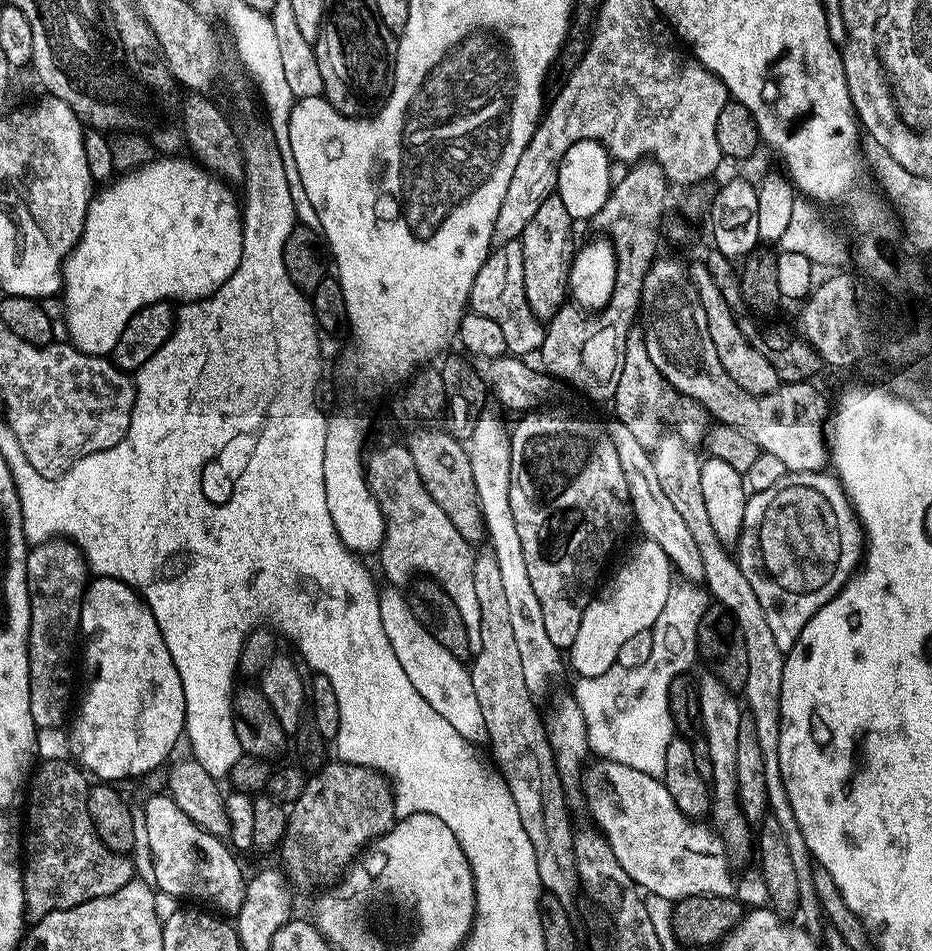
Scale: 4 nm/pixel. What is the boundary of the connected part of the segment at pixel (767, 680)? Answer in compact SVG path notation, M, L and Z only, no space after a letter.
M668 430L665 433L665 436L657 438L656 448L651 449L654 471L658 474L658 482L666 498L670 498L694 537L698 555L702 557L704 580L710 589L711 599L732 615L742 630L742 642L746 646L746 682L742 700L747 715L754 722L754 734L758 734L758 747L762 750L762 766L766 766L768 812L778 818L778 826L782 826L786 843L796 848L796 844L800 844L802 830L798 830L798 818L794 818L794 806L790 806L790 794L786 794L778 762L778 742L782 734L782 670L786 654L778 650L778 645L774 643L774 634L766 623L766 613L754 595L746 574L742 574L735 555L721 542L718 534L714 534L714 526L710 526L710 514L702 498L702 460L696 457L697 449L687 444L676 432Z

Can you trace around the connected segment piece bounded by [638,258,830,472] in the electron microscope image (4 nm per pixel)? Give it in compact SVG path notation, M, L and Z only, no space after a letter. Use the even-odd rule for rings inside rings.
M657 258L653 261L645 281L642 282L638 328L644 338L646 354L650 354L650 362L654 362L664 381L677 388L682 396L688 396L694 402L701 404L713 421L728 424L731 428L745 432L756 443L761 453L774 454L788 472L819 472L829 463L830 452L826 447L826 417L830 412L829 401L828 404L824 401L823 394L812 382L781 383L779 388L775 388L765 396L755 396L742 390L726 374L718 358L718 350L714 350L706 310L702 306L698 290L692 285L687 267L683 268L676 260Z

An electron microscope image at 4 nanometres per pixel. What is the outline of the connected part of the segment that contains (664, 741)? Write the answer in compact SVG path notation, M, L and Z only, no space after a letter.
M696 582L673 583L670 598L666 598L666 606L662 606L662 614L658 614L651 629L653 650L642 666L634 666L633 669L615 667L606 670L606 674L582 676L575 681L574 699L582 710L582 718L586 720L588 746L599 759L630 766L633 770L642 770L642 774L663 777L666 770L666 746L670 746L674 735L672 718L668 711L668 691L674 678L693 671L692 663L698 660L698 626L710 607L709 593L700 587Z

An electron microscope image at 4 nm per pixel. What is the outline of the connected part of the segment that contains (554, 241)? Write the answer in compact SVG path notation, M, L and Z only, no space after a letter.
M553 194L546 198L546 202L542 202L542 206L538 206L538 210L534 210L534 218L526 222L526 230L520 235L519 241L524 247L522 282L526 286L526 302L530 302L530 310L541 322L554 318L569 295L568 272L572 268L574 255L572 228L574 222L562 198Z

